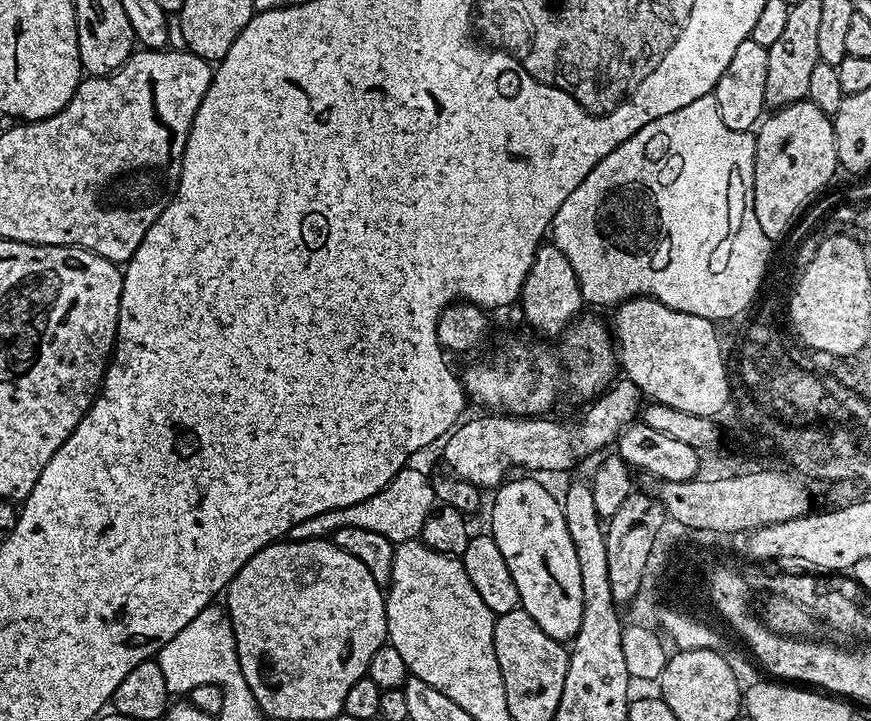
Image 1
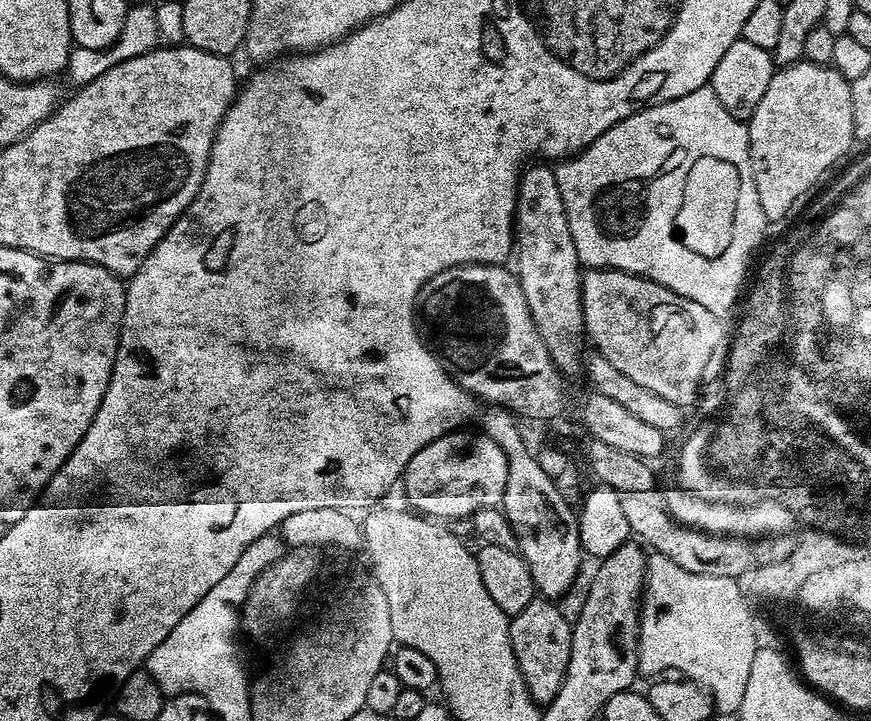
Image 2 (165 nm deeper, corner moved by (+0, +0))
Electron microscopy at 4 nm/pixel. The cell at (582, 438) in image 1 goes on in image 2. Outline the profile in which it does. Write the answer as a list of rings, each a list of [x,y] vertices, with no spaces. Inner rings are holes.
[[[453,430],[447,436],[427,444],[404,468],[402,488],[417,513],[441,522],[471,517],[486,507],[501,503],[508,460],[487,435],[467,436],[467,431]]]

